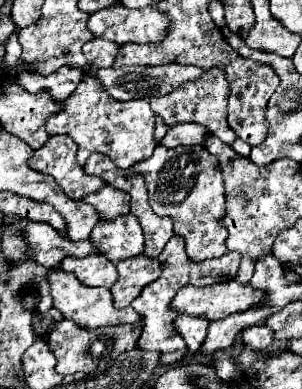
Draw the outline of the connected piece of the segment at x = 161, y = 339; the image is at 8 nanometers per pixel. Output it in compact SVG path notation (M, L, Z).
M172 237L164 251L160 253L160 263L162 263L162 275L160 279L156 279L154 283L150 283L142 295L138 295L132 303L132 309L136 313L142 315L144 319L144 329L142 329L142 337L140 337L140 343L138 347L144 349L144 351L158 351L160 353L160 361L158 365L162 367L172 367L176 363L180 363L186 353L188 353L188 347L186 347L186 341L180 337L180 333L174 329L174 319L180 315L178 311L174 311L170 305L172 305L172 299L176 297L176 293L184 287L184 285L196 285L196 287L206 287L206 285L214 285L214 283L226 283L226 281L232 281L236 277L236 271L240 267L240 255L222 255L220 259L210 259L210 261L204 261L204 263L192 263L192 259L188 259L186 251L184 251L184 239L180 237Z

